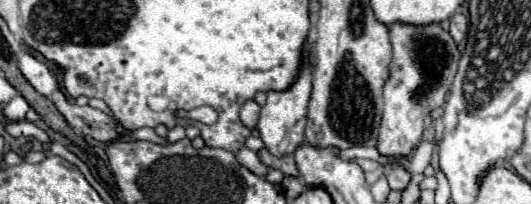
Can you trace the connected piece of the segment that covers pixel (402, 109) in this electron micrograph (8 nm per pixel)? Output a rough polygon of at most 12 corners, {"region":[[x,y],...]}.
{"region":[[390,25],[376,149],[402,159],[444,105],[460,53],[440,25]]}

